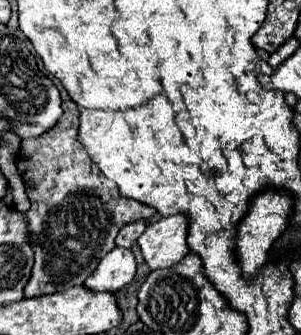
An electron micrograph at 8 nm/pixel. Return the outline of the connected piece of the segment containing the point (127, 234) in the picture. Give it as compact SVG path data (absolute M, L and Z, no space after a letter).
M145 220L125 224L125 226L119 230L119 234L117 234L117 238L115 238L115 244L117 244L117 246L123 246L123 248L131 248L133 242L143 234L145 226L147 226Z

